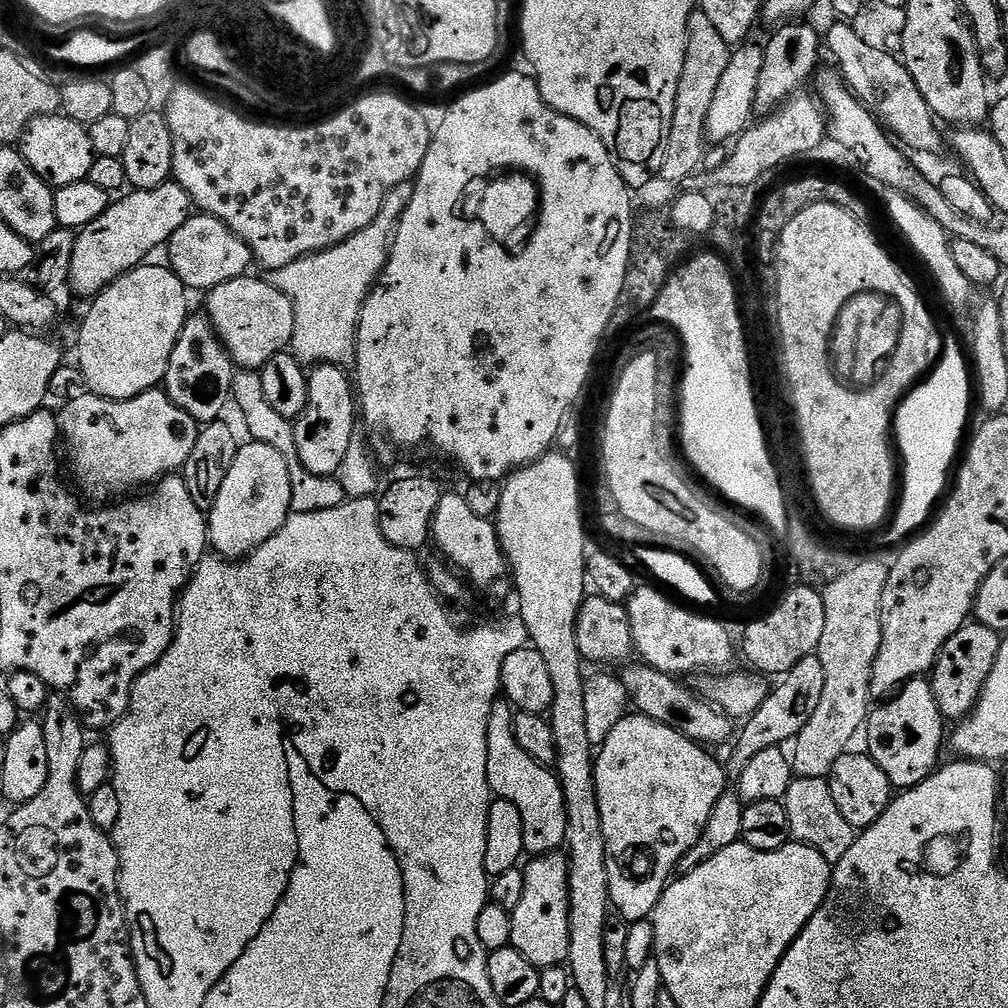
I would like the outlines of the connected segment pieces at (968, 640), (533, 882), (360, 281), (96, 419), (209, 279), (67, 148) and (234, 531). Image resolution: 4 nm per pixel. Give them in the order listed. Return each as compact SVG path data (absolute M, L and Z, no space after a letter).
M979 622L963 624L949 638L938 654L930 673L930 683L938 710L948 722L959 722L972 714L980 700L982 690L994 670L994 662L1000 653L1001 633L990 630L990 626Z
M552 852L549 856L538 856L527 861L524 868L526 890L522 894L522 902L512 911L511 947L526 958L535 968L555 968L563 965L568 958L568 942L570 926L568 925L568 858L560 852Z
M412 180L394 186L386 194L382 202L382 210L378 210L378 218L366 226L366 230L358 230L350 238L343 240L338 246L327 248L324 252L316 252L306 258L298 258L298 262L290 262L290 266L282 266L270 273L270 282L286 298L290 298L290 306L294 306L294 334L290 351L301 364L315 366L317 364L339 364L348 366L356 359L356 327L360 321L360 311L364 300L368 297L380 272L388 265L388 249L390 234L395 233L398 222L414 194Z
M164 390L143 392L129 400L107 400L105 396L98 396L95 394L87 395L88 396L76 396L64 409L59 409L58 419L60 421L60 434L63 443L68 443L68 456L72 459L72 472L76 475L76 480L80 483L81 490L84 491L90 499L100 500L96 502L112 502L117 498L128 494L123 494L123 492L128 492L131 488L140 488L143 484L148 483L148 485L151 485L153 482L159 481L169 474L179 473L181 469L183 469L186 458L190 458L190 450L194 450L194 442L196 441L196 434L198 431L198 421L191 417L186 410L176 406Z
M203 214L189 215L188 220L182 222L182 226L178 226L178 230L174 230L174 234L166 245L167 252L167 267L171 268L175 276L184 283L185 288L189 290L197 288L201 294L222 286L222 282L230 282L234 278L245 275L251 269L248 267L253 267L254 264L251 250L242 242L242 238L238 238L238 234L234 234L234 230L230 230L230 226L226 226L226 222Z
M63 114L34 118L20 137L18 150L26 158L30 170L34 170L38 178L51 184L53 189L88 179L90 166L97 158L96 152L90 146L87 127Z
M255 442L241 443L234 466L218 490L218 498L207 513L208 543L211 551L235 562L262 546L287 522L291 508L290 471L286 458L273 446Z

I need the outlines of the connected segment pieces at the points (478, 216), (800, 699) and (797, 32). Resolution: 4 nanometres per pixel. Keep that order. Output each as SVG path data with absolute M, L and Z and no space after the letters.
M513 164L488 169L484 175L468 180L460 189L460 196L454 206L454 212L460 216L459 224L480 222L485 243L500 249L511 260L530 254L532 231L542 224L540 189L536 187L536 181L531 175L523 176L522 173Z
M803 664L794 666L786 672L783 678L769 691L769 694L762 702L762 706L749 716L743 723L741 734L737 735L733 743L733 750L730 756L724 760L725 777L729 783L737 783L742 771L746 770L751 758L760 754L763 750L777 748L791 743L801 732L802 727L818 708L819 699L822 698L823 687L825 686L825 674L818 664Z
M785 22L775 29L768 44L763 45L762 75L758 78L758 92L756 94L755 111L767 114L780 107L785 100L797 95L801 91L800 84L804 84L812 76L816 63L822 52L822 36L815 32L808 22Z

